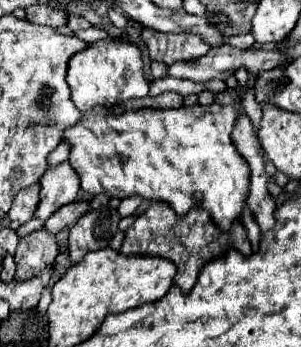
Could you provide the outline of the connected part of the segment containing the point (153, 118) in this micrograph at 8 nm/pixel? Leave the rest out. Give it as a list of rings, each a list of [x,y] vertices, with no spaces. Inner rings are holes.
[[[241,101],[229,105],[213,103],[207,107],[183,105],[179,109],[139,109],[121,115],[111,115],[111,109],[95,109],[93,113],[85,113],[81,121],[65,133],[65,141],[71,143],[69,163],[81,177],[81,189],[93,197],[107,195],[125,199],[137,195],[143,201],[163,201],[177,213],[177,217],[185,217],[197,207],[207,211],[221,231],[229,231],[243,215],[251,185],[249,165],[243,161],[231,139],[241,113],[245,113]],[[197,193],[201,195],[201,201],[197,201]]]

